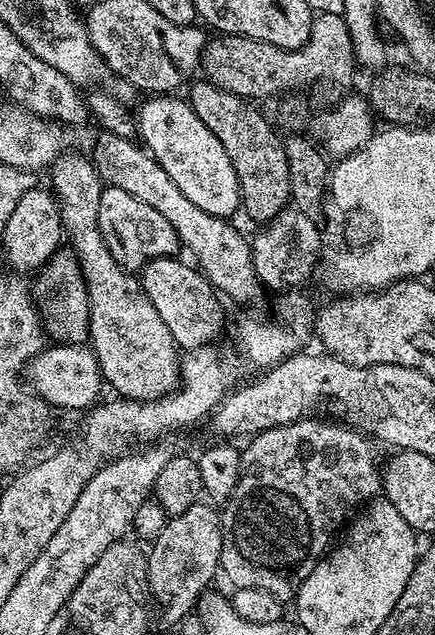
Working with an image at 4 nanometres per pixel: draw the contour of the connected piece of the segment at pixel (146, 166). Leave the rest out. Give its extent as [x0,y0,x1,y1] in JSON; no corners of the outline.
[92,132,264,302]

